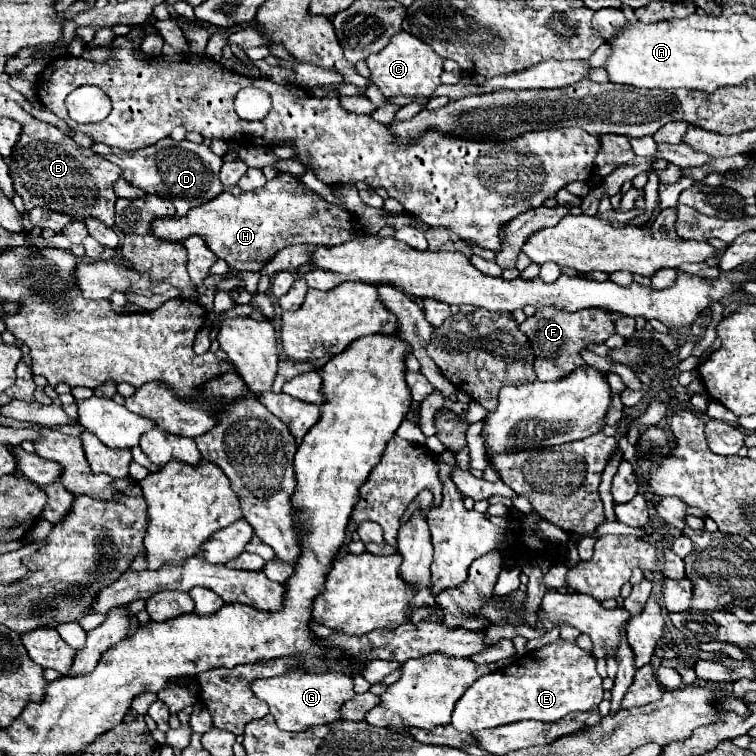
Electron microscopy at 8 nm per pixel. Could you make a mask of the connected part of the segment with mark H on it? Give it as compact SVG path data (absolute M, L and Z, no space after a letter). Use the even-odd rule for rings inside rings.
M278 174L264 188L252 190L248 194L232 196L222 192L216 200L192 208L186 216L158 218L152 224L154 236L184 242L188 236L204 236L208 248L222 260L228 262L232 270L252 270L258 272L270 258L274 258L282 248L290 244L344 244L358 236L358 226L354 224L350 212L332 202L326 202L320 194L308 190L296 176Z

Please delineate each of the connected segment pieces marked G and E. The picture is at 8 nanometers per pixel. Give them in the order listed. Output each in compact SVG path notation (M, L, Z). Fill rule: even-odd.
M296 666L292 672L286 672L284 676L252 682L252 692L270 706L270 714L274 716L278 728L288 732L306 730L308 726L330 724L334 720L340 720L340 706L354 696L352 688L352 678L344 676L344 672L328 670L316 674L308 672L302 666Z
M560 638L554 644L524 654L506 668L478 678L458 700L452 712L452 726L458 732L472 734L520 720L554 722L570 712L592 710L602 702L602 692L596 658Z

